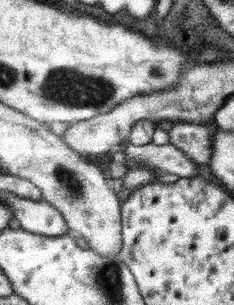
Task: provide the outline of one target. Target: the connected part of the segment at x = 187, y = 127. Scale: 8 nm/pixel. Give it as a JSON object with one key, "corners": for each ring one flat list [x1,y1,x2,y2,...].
{"corners":[[175,120,168,132,169,142,199,165,207,164,213,154,213,134,217,128,214,120,201,124]]}

